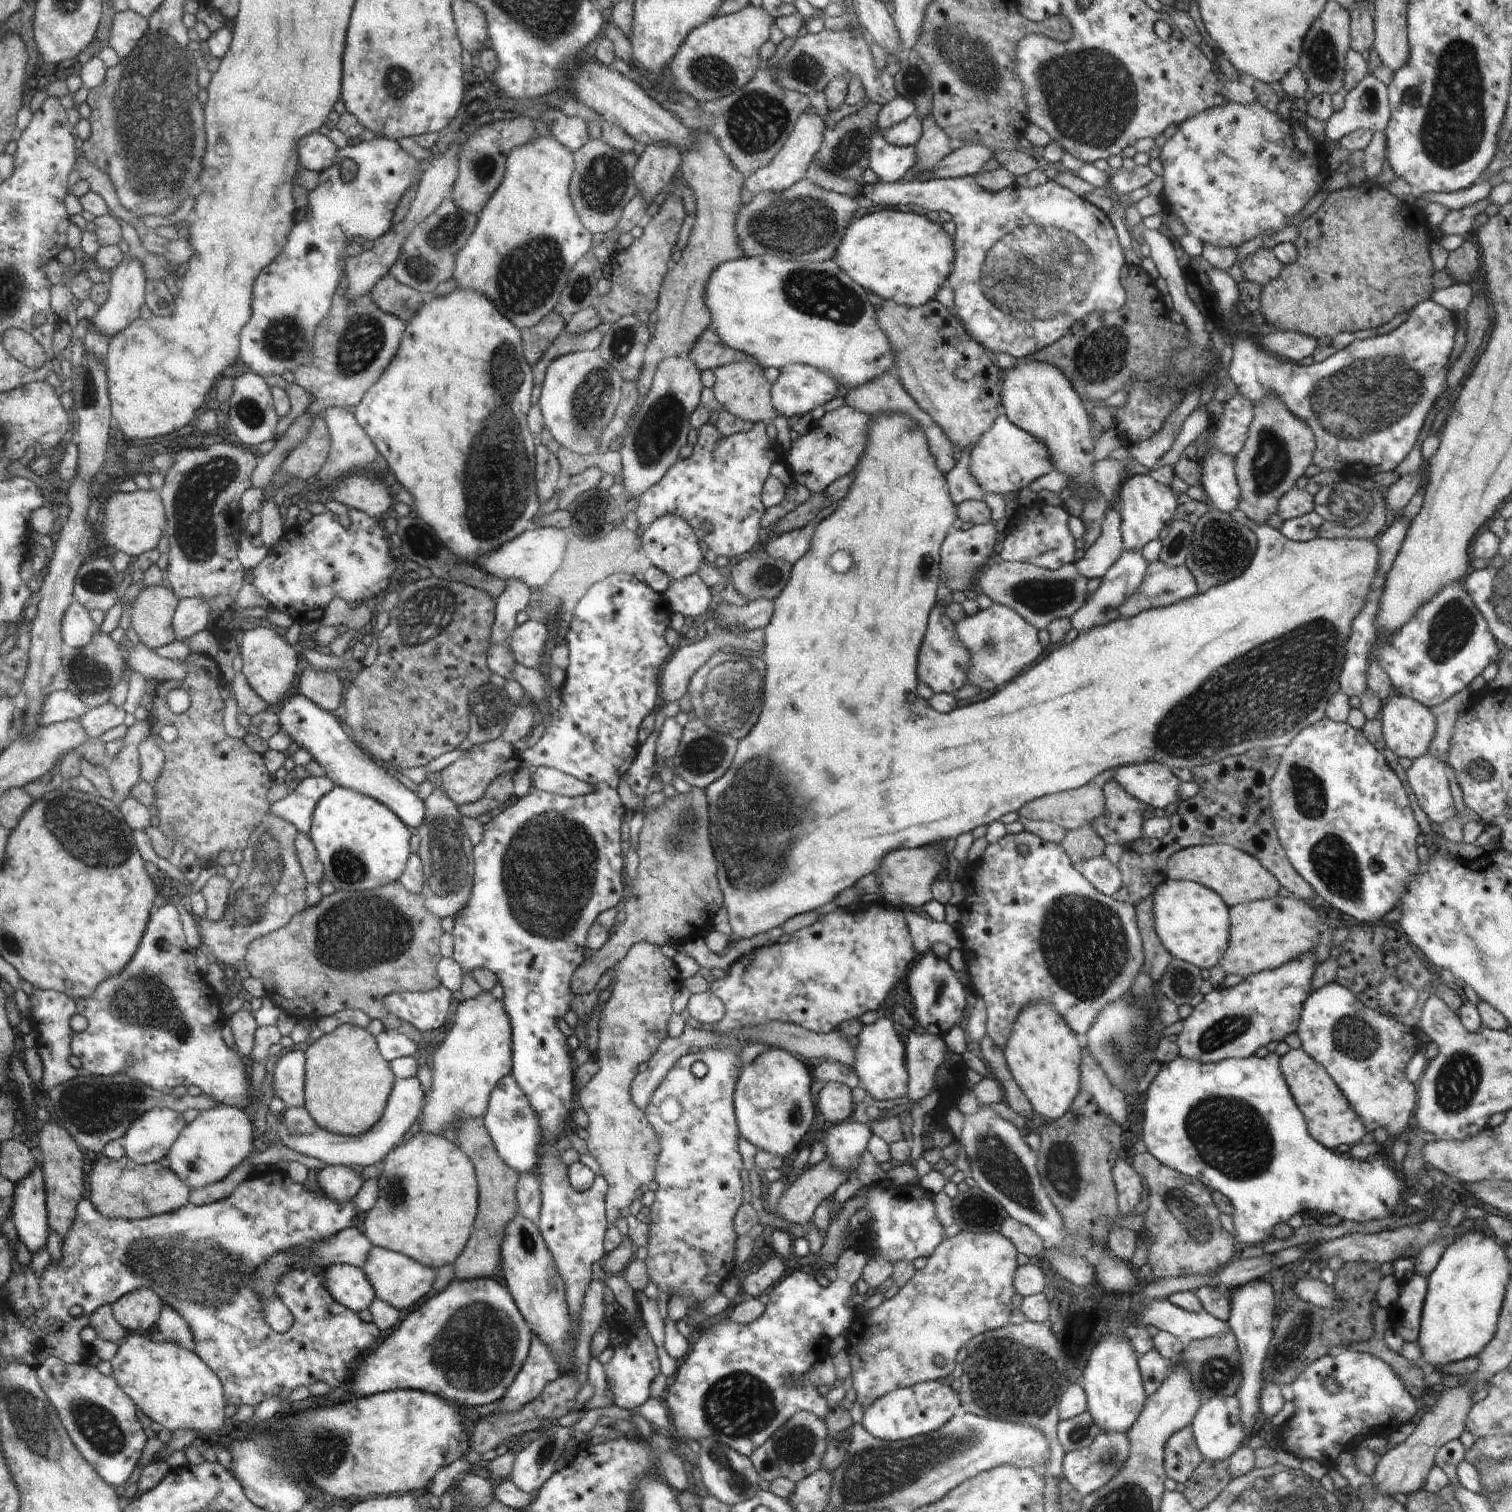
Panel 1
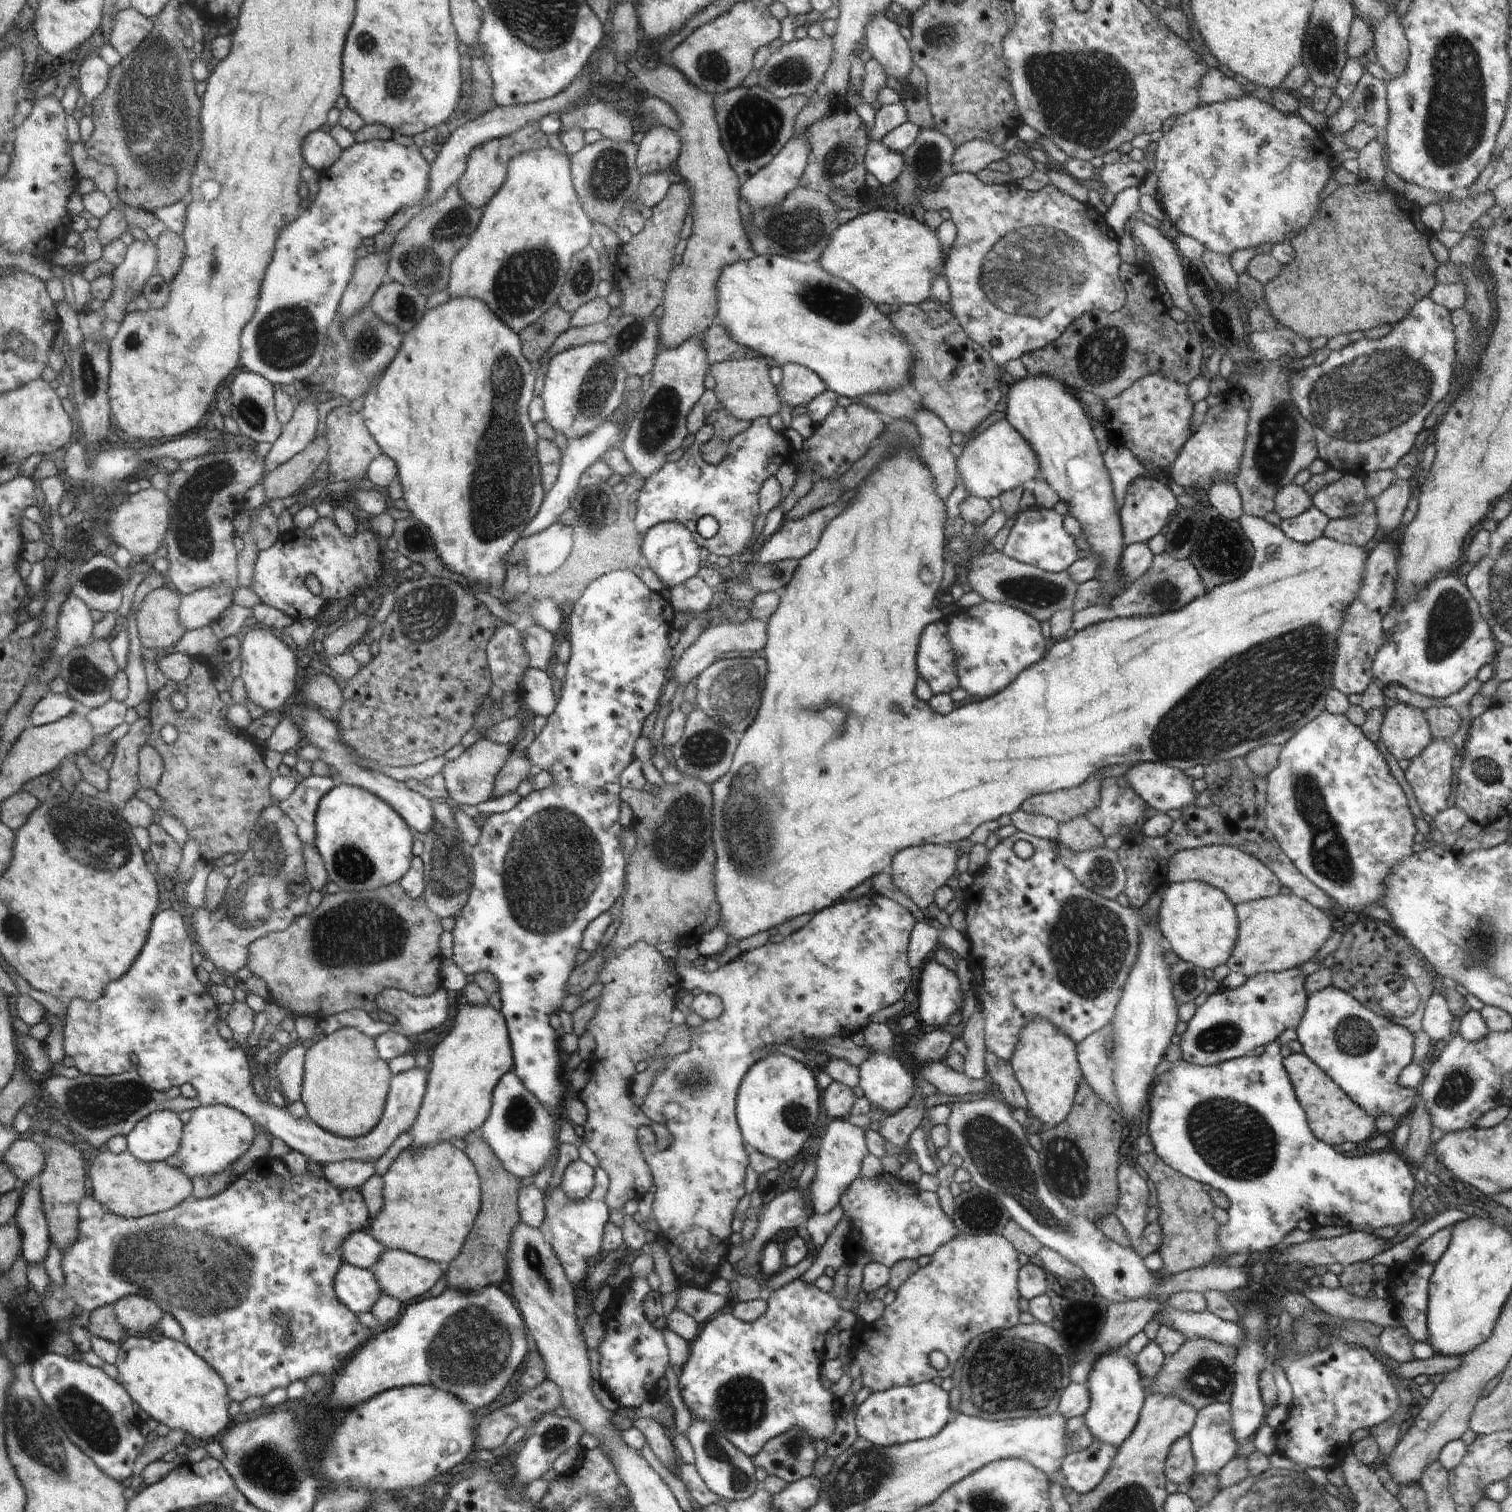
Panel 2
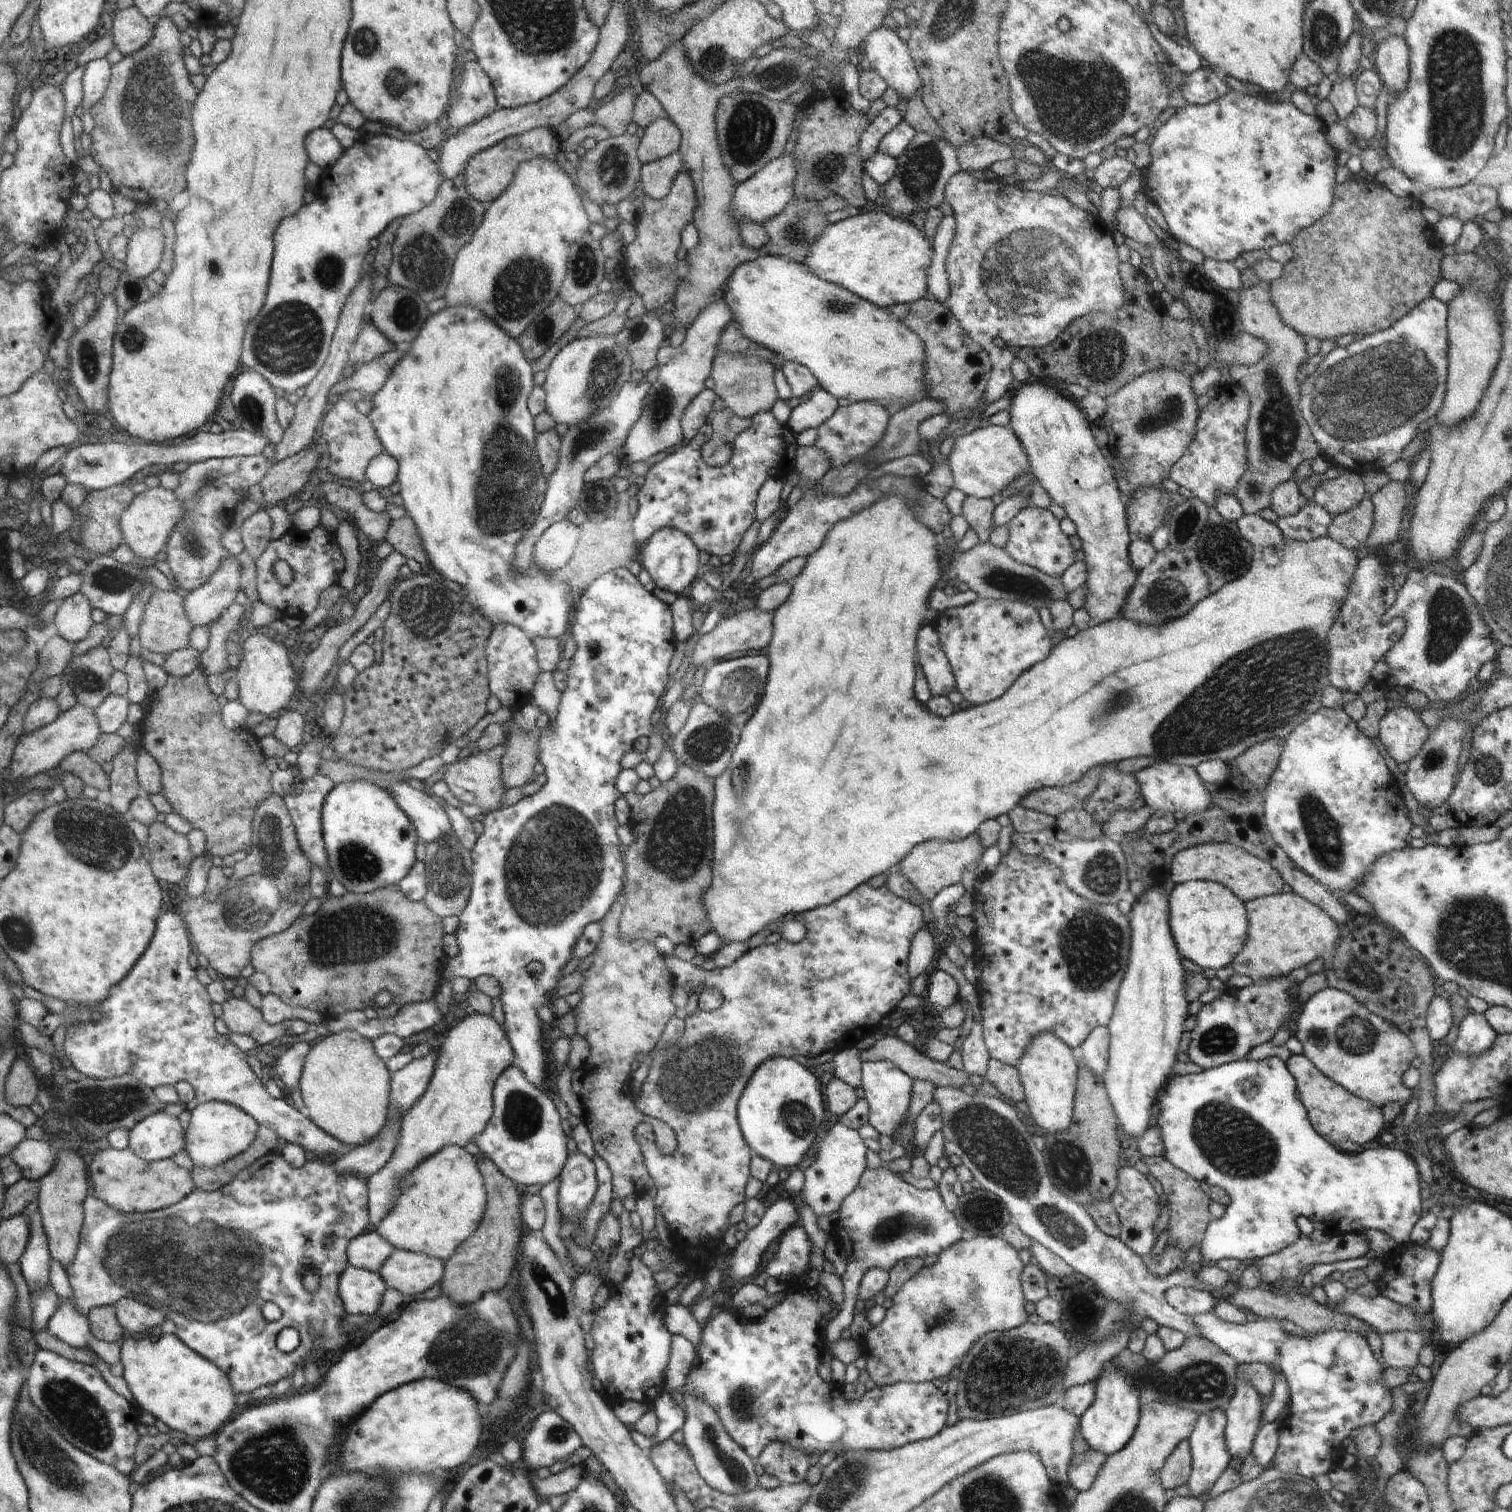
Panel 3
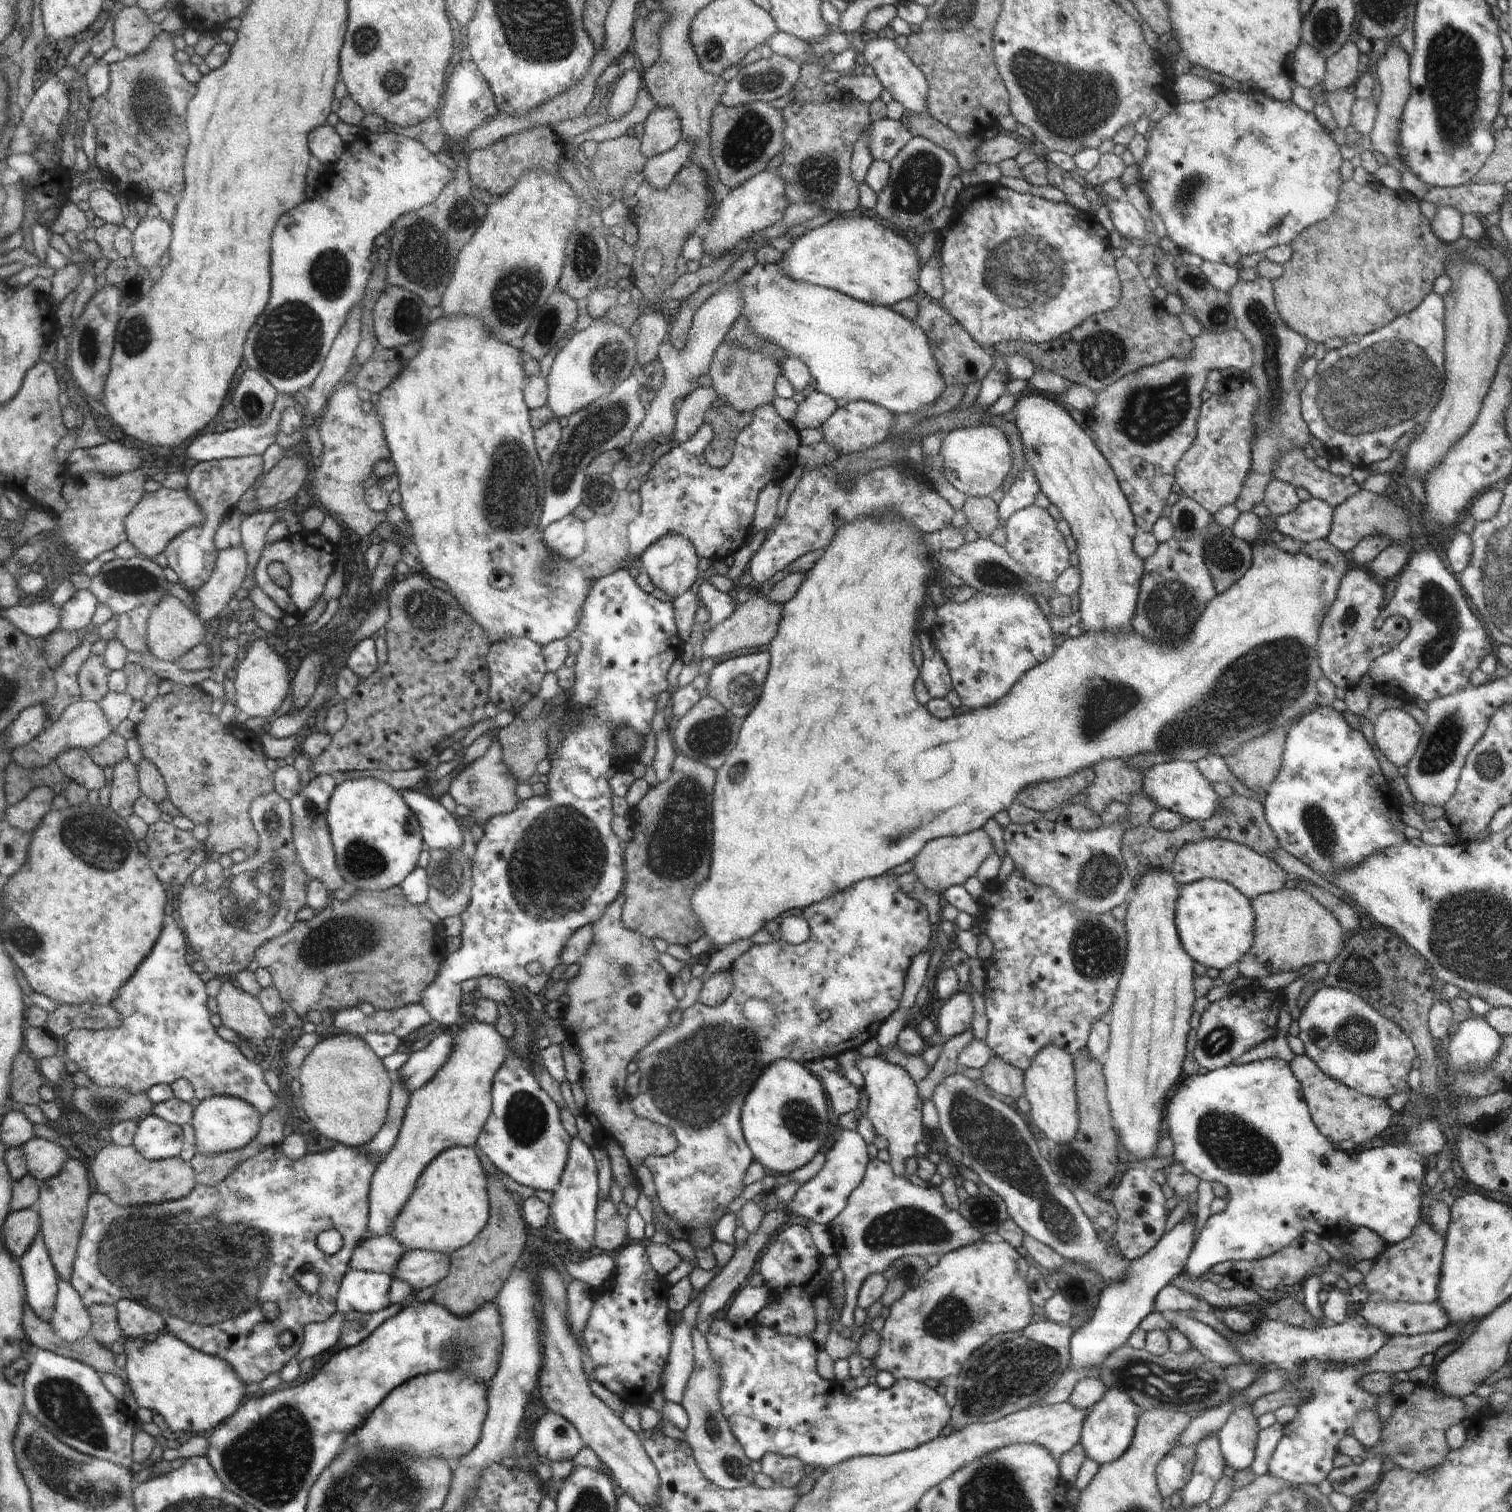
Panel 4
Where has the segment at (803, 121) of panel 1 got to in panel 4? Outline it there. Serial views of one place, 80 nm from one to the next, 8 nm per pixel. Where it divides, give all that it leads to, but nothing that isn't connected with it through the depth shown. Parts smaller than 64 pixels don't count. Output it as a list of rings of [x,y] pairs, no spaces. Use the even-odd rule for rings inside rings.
[[[777,169],[772,172],[763,170],[750,177],[744,185],[734,187],[724,196],[719,208],[715,211],[715,222],[710,226],[706,225],[701,233],[703,238],[700,242],[700,249],[703,249],[704,253],[728,249],[740,243],[744,236],[780,222],[789,205],[783,176]]]

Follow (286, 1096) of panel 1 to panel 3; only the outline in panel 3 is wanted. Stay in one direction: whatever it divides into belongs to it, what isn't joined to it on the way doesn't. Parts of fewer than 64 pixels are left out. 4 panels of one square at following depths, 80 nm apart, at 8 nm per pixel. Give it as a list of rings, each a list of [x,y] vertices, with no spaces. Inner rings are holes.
[[[297,1042],[285,1046],[280,1050],[276,1060],[276,1068],[281,1082],[291,1095],[296,1088],[300,1087],[300,1080],[304,1070],[305,1058],[312,1043]]]

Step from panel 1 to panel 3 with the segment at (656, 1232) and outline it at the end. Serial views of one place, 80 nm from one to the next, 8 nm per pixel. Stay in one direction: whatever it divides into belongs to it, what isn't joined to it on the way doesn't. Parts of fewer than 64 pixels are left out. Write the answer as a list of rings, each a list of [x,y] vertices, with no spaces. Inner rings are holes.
[[[867,884],[857,886],[852,893],[839,898],[832,905],[818,907],[808,913],[804,913],[803,923],[806,927],[806,936],[800,942],[788,942],[781,938],[774,944],[764,943],[760,947],[748,949],[734,964],[727,967],[716,967],[711,971],[692,965],[675,956],[666,957],[667,966],[670,971],[673,971],[680,987],[715,988],[720,994],[724,995],[724,1003],[720,1008],[716,1008],[712,1012],[700,1011],[699,1014],[694,1014],[690,1017],[687,1016],[684,1019],[686,1029],[680,1042],[675,1045],[676,1048],[672,1047],[669,1050],[652,1055],[654,1060],[652,1060],[651,1065],[647,1064],[650,1071],[641,1086],[641,1092],[637,1100],[638,1108],[645,1115],[661,1120],[676,1131],[677,1149],[672,1153],[672,1156],[662,1156],[662,1153],[656,1154],[656,1156],[646,1156],[646,1166],[650,1166],[650,1178],[655,1184],[655,1192],[653,1193],[654,1204],[662,1215],[662,1218],[664,1218],[664,1222],[673,1239],[671,1250],[687,1266],[688,1272],[692,1272],[696,1278],[705,1278],[708,1271],[706,1270],[706,1266],[694,1266],[694,1264],[706,1264],[712,1258],[718,1242],[722,1240],[726,1228],[730,1226],[730,1214],[732,1210],[738,1204],[744,1203],[744,1186],[746,1186],[748,1176],[750,1176],[748,1174],[748,1164],[751,1164],[750,1158],[752,1156],[750,1156],[750,1147],[746,1146],[746,1142],[742,1138],[743,1131],[738,1122],[737,1105],[740,1104],[741,1094],[744,1093],[749,1078],[753,1076],[754,1069],[772,1057],[803,1056],[803,1058],[810,1058],[822,1054],[822,1052],[832,1051],[838,1053],[856,1046],[857,1042],[865,1036],[876,1036],[876,1032],[880,1028],[880,1020],[888,1017],[890,1012],[896,1008],[896,1004],[908,994],[908,984],[910,984],[907,971],[908,948],[910,948],[910,943],[912,942],[912,938],[916,936],[916,933],[921,928],[926,927],[921,907],[915,906],[907,900],[898,897],[884,885],[872,888]]]

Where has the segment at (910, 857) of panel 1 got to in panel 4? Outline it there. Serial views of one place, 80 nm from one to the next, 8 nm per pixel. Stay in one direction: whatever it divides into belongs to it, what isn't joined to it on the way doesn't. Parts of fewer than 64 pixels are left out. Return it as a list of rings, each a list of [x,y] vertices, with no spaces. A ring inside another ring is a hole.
[[[975,830],[972,834],[959,837],[938,837],[930,841],[921,852],[913,858],[913,874],[916,875],[926,889],[937,893],[954,884],[964,884],[971,876],[976,876],[976,870],[988,854],[994,852],[988,834],[982,830]]]

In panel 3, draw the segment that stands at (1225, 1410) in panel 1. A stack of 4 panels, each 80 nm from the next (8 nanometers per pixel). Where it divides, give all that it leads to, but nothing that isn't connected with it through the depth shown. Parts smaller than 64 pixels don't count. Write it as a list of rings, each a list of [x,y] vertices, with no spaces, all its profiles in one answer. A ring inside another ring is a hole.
[[[1215,1408],[1206,1414],[1199,1415],[1194,1430],[1188,1438],[1190,1445],[1190,1452],[1192,1457],[1192,1466],[1187,1485],[1190,1487],[1192,1495],[1198,1497],[1210,1490],[1213,1482],[1220,1478],[1220,1475],[1232,1460],[1231,1454],[1227,1451],[1227,1444],[1225,1443],[1225,1428],[1227,1425],[1227,1418],[1224,1408]]]

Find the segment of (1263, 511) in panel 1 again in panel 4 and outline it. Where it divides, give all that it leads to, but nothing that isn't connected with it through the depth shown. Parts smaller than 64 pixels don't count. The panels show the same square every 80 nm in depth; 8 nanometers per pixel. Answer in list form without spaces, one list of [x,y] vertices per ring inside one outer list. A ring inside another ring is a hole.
[[[1258,277],[1254,281],[1243,281],[1240,279],[1240,282],[1236,283],[1228,292],[1231,309],[1236,319],[1235,328],[1244,334],[1253,348],[1254,360],[1253,368],[1251,369],[1251,381],[1257,386],[1259,394],[1259,403],[1257,404],[1257,409],[1255,410],[1253,418],[1255,433],[1253,434],[1253,441],[1251,442],[1252,468],[1246,475],[1242,490],[1236,502],[1233,502],[1233,505],[1241,513],[1247,513],[1251,512],[1256,504],[1263,502],[1265,488],[1271,480],[1276,479],[1275,470],[1277,469],[1277,461],[1280,461],[1283,455],[1290,451],[1296,449],[1304,450],[1310,445],[1310,438],[1313,438],[1306,421],[1301,415],[1300,388],[1295,385],[1299,377],[1298,368],[1306,359],[1304,350],[1306,350],[1308,339],[1298,334],[1295,330],[1292,330],[1280,318],[1275,305],[1273,286],[1270,279],[1265,279],[1264,277]]]

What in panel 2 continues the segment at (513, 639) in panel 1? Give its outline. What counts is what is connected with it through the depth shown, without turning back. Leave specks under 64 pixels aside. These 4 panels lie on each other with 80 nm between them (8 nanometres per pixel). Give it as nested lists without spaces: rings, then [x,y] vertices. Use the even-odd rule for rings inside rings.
[[[532,623],[521,632],[524,635],[524,648],[528,652],[530,666],[546,671],[554,652],[554,635],[543,626]]]

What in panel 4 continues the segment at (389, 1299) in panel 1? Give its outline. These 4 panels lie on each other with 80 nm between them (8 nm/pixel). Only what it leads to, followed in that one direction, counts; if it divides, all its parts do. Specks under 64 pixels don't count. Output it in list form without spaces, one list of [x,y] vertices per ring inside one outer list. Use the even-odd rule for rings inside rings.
[[[412,1249],[406,1252],[392,1278],[400,1279],[413,1288],[416,1293],[444,1280],[449,1274],[450,1256],[438,1251]]]

